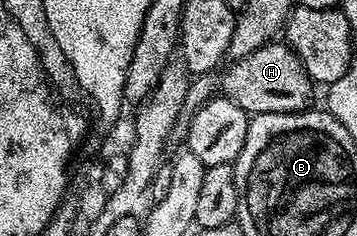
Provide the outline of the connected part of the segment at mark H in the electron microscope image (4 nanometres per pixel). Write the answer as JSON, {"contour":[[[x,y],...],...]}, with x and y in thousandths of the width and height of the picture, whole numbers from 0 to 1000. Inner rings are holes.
{"contour":[[[796,174],[748,182],[739,199],[714,208],[714,225],[678,250],[655,250],[639,275],[641,288],[636,288],[639,280],[627,288],[633,301],[619,352],[613,335],[616,398],[633,419],[658,428],[658,445],[669,445],[669,462],[695,470],[700,492],[737,479],[815,479],[857,466],[868,449],[866,415],[874,411],[877,381],[882,381],[877,331],[860,309],[860,292],[849,292],[838,242],[810,203],[807,182]]]}

